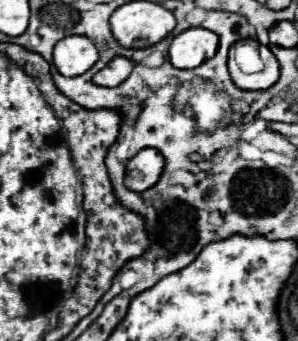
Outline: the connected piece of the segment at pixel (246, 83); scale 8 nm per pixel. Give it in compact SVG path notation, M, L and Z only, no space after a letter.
M248 39L248 43L256 45L256 49L260 51L260 57L264 61L264 69L260 73L254 73L254 75L246 75L240 71L236 59L234 59L234 47L230 49L230 55L228 55L228 69L230 69L230 77L234 81L236 87L240 89L248 89L248 91L262 91L262 89L268 89L272 87L278 77L280 77L280 65L278 65L278 59L272 55L272 51L252 39Z

